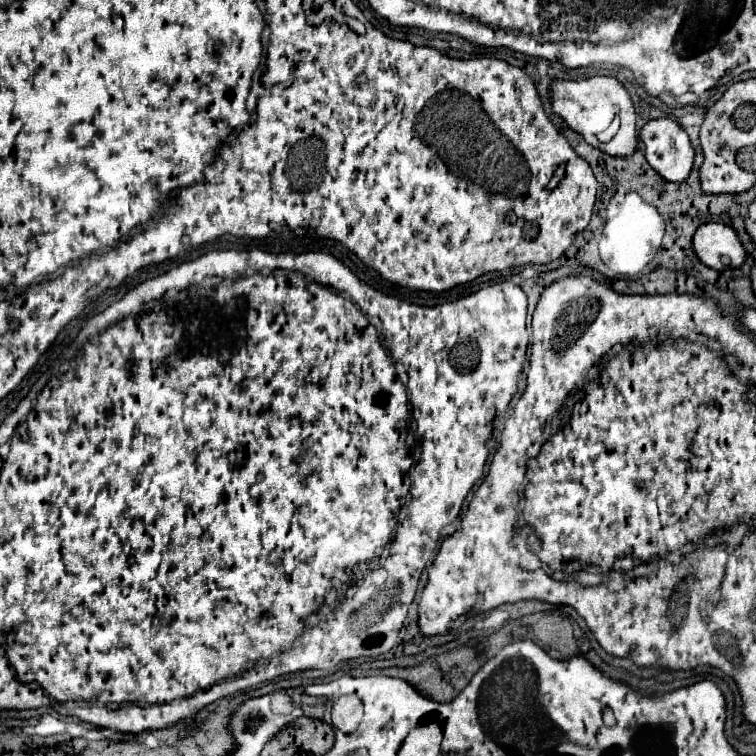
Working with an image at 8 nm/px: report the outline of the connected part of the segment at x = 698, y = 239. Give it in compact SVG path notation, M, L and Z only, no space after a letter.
M703 223L693 235L693 251L697 259L717 271L739 267L745 261L745 251L737 233L723 223Z

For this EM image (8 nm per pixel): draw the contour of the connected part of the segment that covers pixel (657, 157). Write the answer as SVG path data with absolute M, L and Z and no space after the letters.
M669 117L651 119L639 133L647 163L665 179L681 183L693 165L693 147L687 133Z

